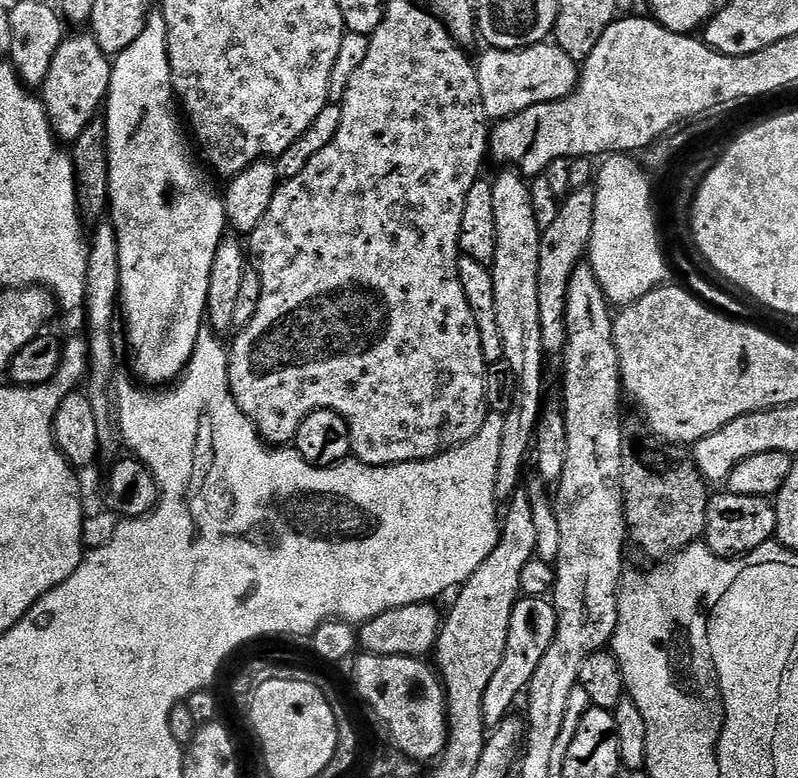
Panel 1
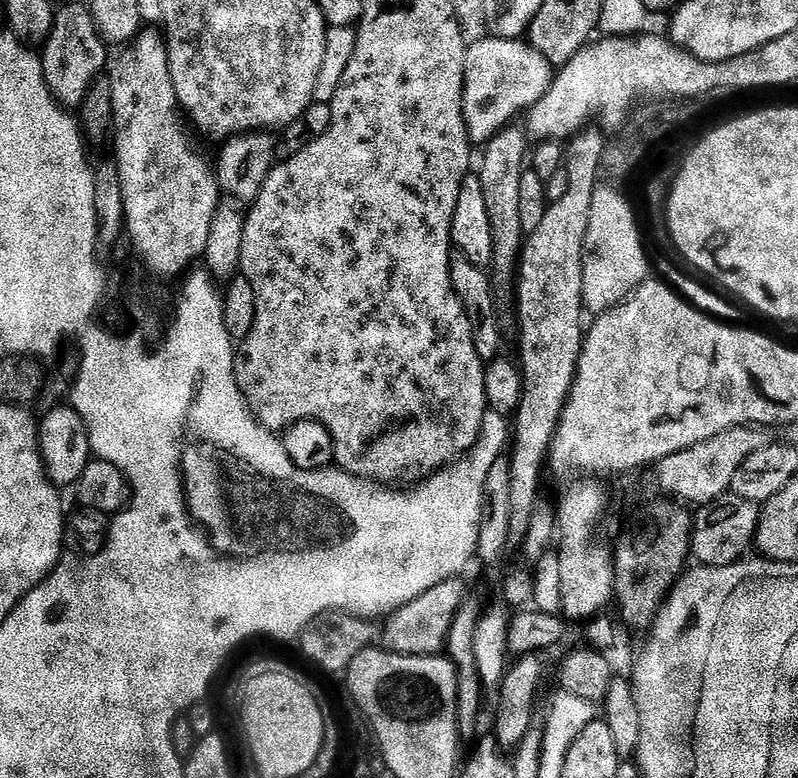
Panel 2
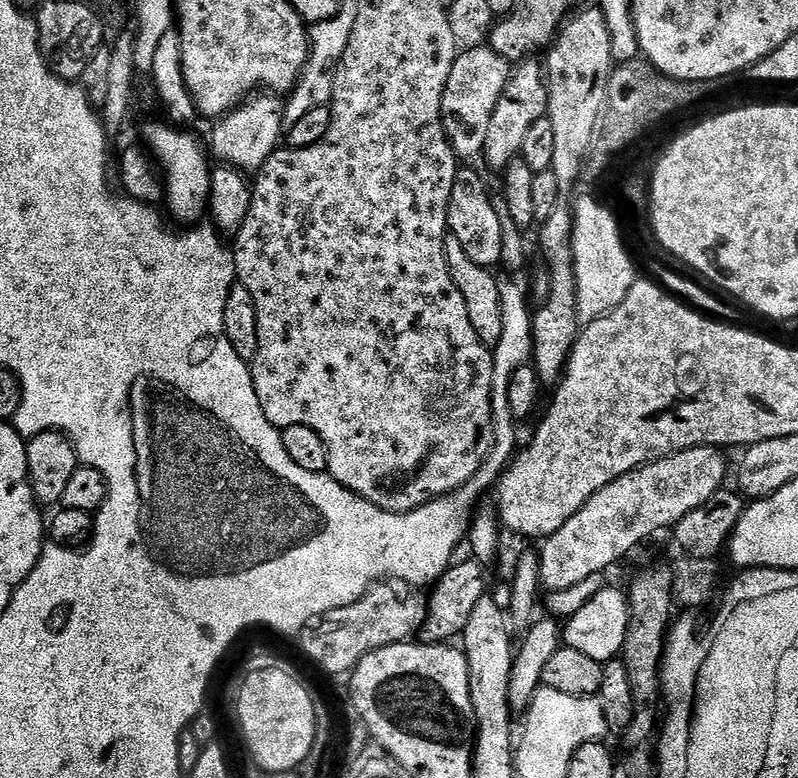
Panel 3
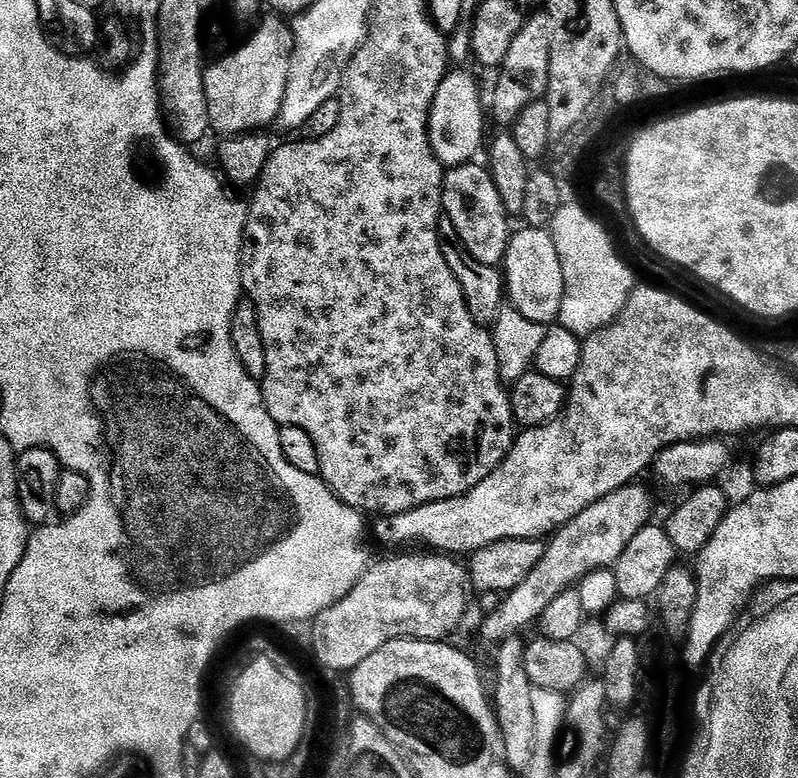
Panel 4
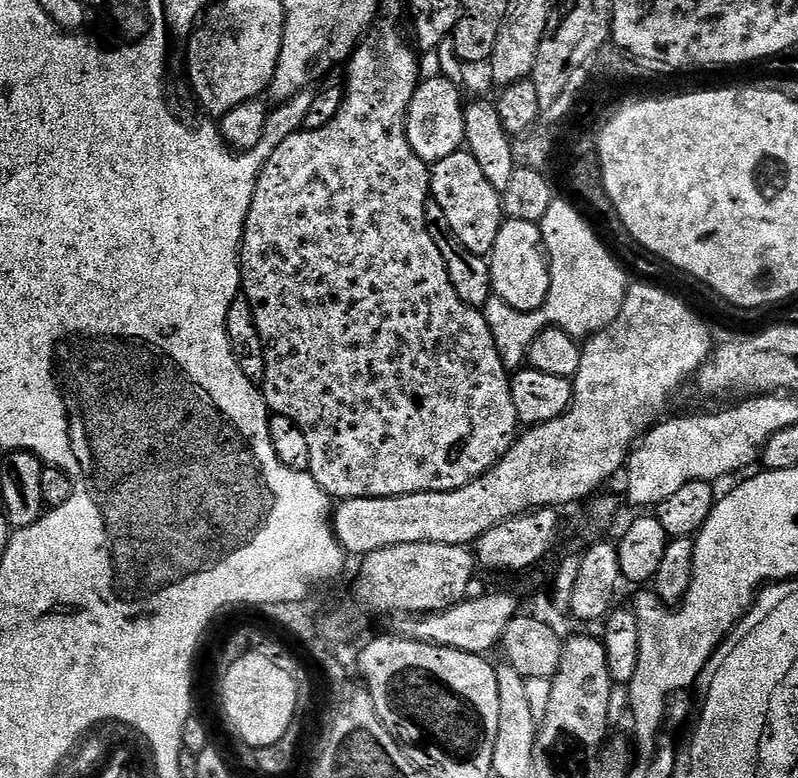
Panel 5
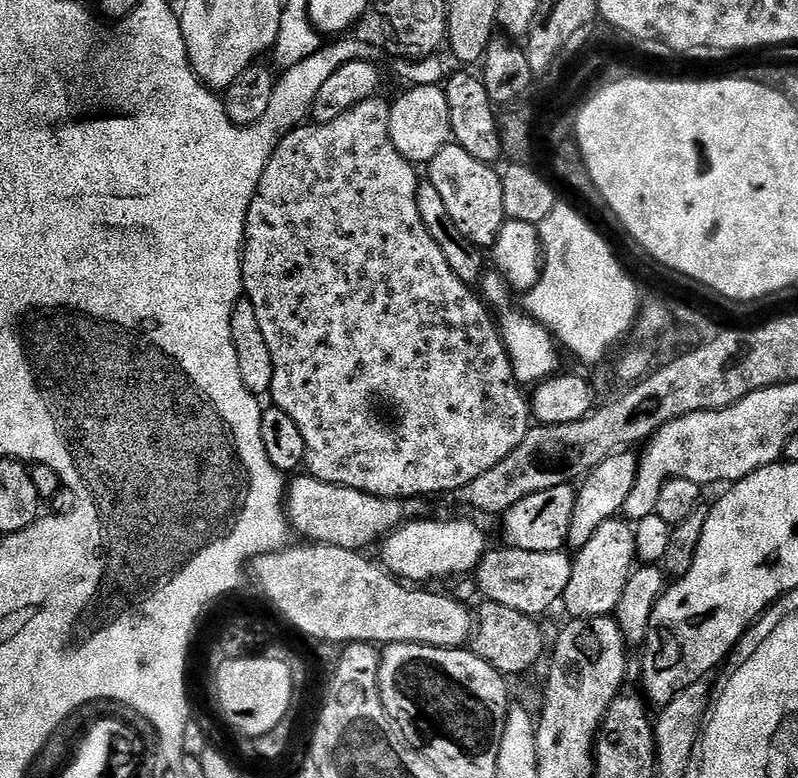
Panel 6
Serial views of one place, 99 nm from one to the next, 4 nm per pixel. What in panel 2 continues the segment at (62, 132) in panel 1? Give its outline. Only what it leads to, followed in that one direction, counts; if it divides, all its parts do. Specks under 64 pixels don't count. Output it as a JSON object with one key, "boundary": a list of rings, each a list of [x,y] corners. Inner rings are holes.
{"boundary":[[[72,4],[69,8],[64,8],[55,13],[52,33],[42,46],[42,63],[44,65],[44,77],[48,83],[48,89],[52,91],[52,95],[69,110],[79,109],[83,104],[86,94],[90,90],[90,86],[95,80],[101,79],[104,63],[108,60],[109,49],[106,47],[105,41],[97,31],[95,18],[87,7],[84,8],[80,4]]]}

